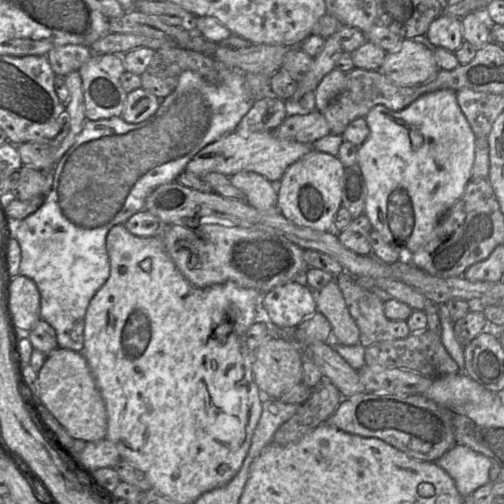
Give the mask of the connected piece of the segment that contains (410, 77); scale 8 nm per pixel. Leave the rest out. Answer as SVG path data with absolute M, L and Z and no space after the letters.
M403 39L395 51L386 53L378 71L399 86L422 84L439 70L432 48L424 39Z

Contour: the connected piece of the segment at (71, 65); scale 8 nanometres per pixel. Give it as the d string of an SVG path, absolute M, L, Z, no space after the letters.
M67 44L51 49L46 56L54 73L65 77L72 71L78 71L93 53L87 46Z

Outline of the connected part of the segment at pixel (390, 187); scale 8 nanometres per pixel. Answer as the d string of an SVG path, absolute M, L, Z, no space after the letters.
M453 89L423 94L399 111L379 104L372 107L364 118L369 135L357 149L357 164L367 187L364 214L371 222L373 230L407 257L431 237L442 217L464 194L472 178L476 136Z

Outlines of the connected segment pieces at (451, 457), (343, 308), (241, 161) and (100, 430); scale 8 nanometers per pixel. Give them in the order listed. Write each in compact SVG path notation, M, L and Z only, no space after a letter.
M456 443L434 462L451 476L462 497L490 482L492 460L467 446Z
M336 280L315 291L317 311L326 316L331 324L331 342L344 345L359 343L359 329L351 316Z
M233 131L202 148L186 165L185 172L203 176L218 172L232 176L241 171L253 171L272 183L279 183L287 168L312 151L311 144L276 137L272 131L240 133Z
M57 347L46 355L38 372L38 400L67 433L85 442L100 441L107 434L107 412L87 360L82 353Z

